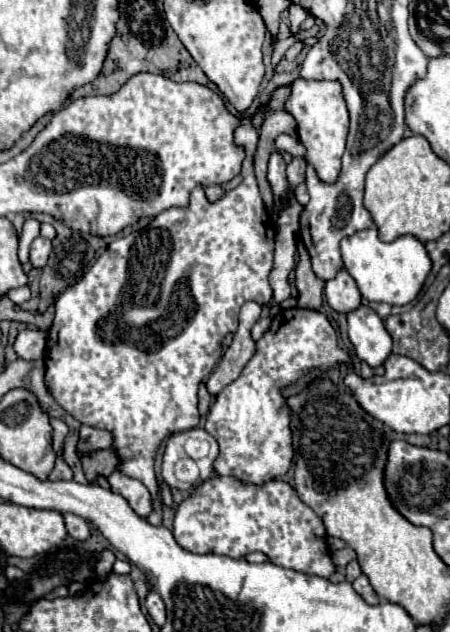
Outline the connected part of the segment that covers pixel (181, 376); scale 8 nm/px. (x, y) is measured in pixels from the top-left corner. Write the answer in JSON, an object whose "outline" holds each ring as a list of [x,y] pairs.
{"outline":[[[245,120],[241,128],[235,130],[235,142],[241,144],[247,152],[245,162],[243,162],[243,182],[233,188],[231,192],[227,192],[219,202],[209,204],[205,202],[205,192],[201,188],[195,188],[195,192],[191,194],[191,204],[187,208],[169,208],[165,212],[161,212],[155,220],[149,222],[147,228],[131,232],[127,236],[121,236],[117,240],[113,240],[107,250],[99,256],[99,260],[91,266],[91,270],[83,276],[83,280],[79,280],[75,286],[67,288],[55,302],[55,320],[53,326],[47,332],[47,342],[49,342],[49,352],[45,358],[47,364],[47,372],[45,372],[45,384],[51,390],[51,396],[59,402],[59,406],[71,414],[73,418],[77,418],[81,424],[89,424],[95,428],[103,428],[103,430],[111,430],[113,432],[113,446],[117,448],[117,452],[123,456],[123,464],[121,464],[121,472],[141,480],[153,500],[153,510],[147,516],[147,520],[153,526],[161,526],[163,520],[163,504],[159,500],[159,486],[157,486],[157,476],[155,476],[155,454],[157,454],[157,446],[163,438],[175,434],[175,432],[183,432],[183,430],[191,430],[199,424],[199,410],[197,410],[197,386],[201,384],[201,380],[205,380],[215,364],[219,362],[221,356],[221,340],[227,334],[235,334],[237,330],[237,318],[239,318],[239,308],[245,302],[257,302],[257,304],[267,304],[271,298],[271,286],[269,286],[269,274],[271,274],[271,266],[273,266],[273,250],[275,250],[275,222],[271,218],[271,214],[267,212],[259,188],[257,188],[257,180],[253,174],[253,154],[257,148],[257,130]]]}

